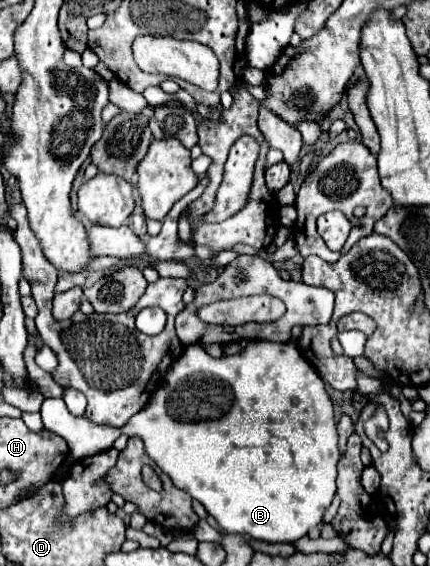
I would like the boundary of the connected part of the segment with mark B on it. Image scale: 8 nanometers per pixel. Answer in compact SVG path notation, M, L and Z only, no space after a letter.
M293 341L287 343L249 343L241 353L225 355L219 359L213 359L201 345L189 345L185 347L183 355L169 367L165 375L167 385L157 389L153 397L149 399L147 407L133 415L121 431L125 435L139 435L145 443L145 453L167 473L175 487L187 491L193 499L201 501L203 507L211 517L215 517L217 525L221 527L223 535L245 535L259 541L269 543L293 543L307 535L309 529L317 527L323 519L323 513L333 501L335 495L335 477L337 477L337 461L341 457L337 447L337 427L333 419L333 403L331 397L325 391L325 383L311 367L303 355L299 353L299 347Z

